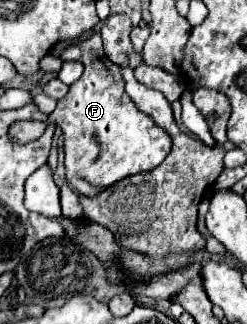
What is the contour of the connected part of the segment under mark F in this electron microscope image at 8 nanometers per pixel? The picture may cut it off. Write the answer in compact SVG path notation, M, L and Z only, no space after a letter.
M94 33L90 39L70 45L60 55L62 61L74 59L84 63L82 77L70 85L64 99L50 113L64 133L66 179L80 195L96 195L102 187L158 167L170 153L170 135L158 127L146 113L138 111L130 95L124 91L120 67L114 65L102 51L102 39Z

